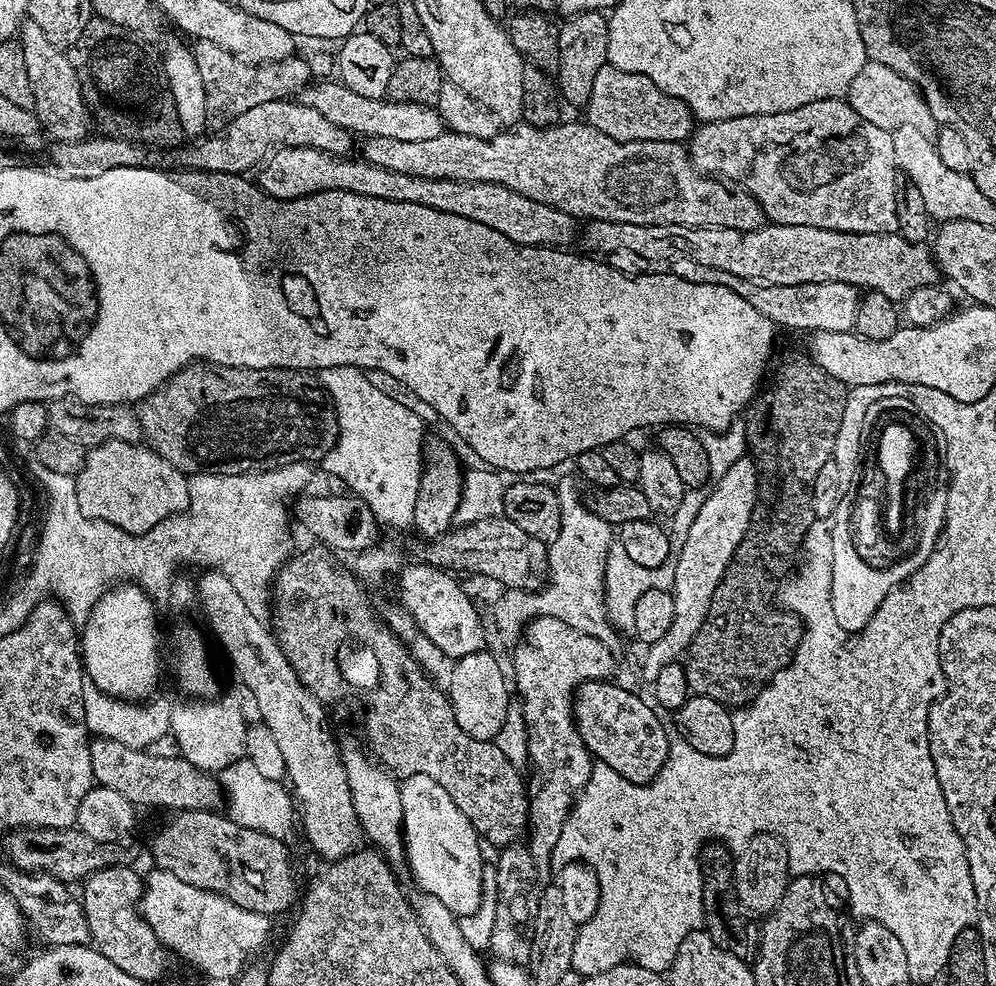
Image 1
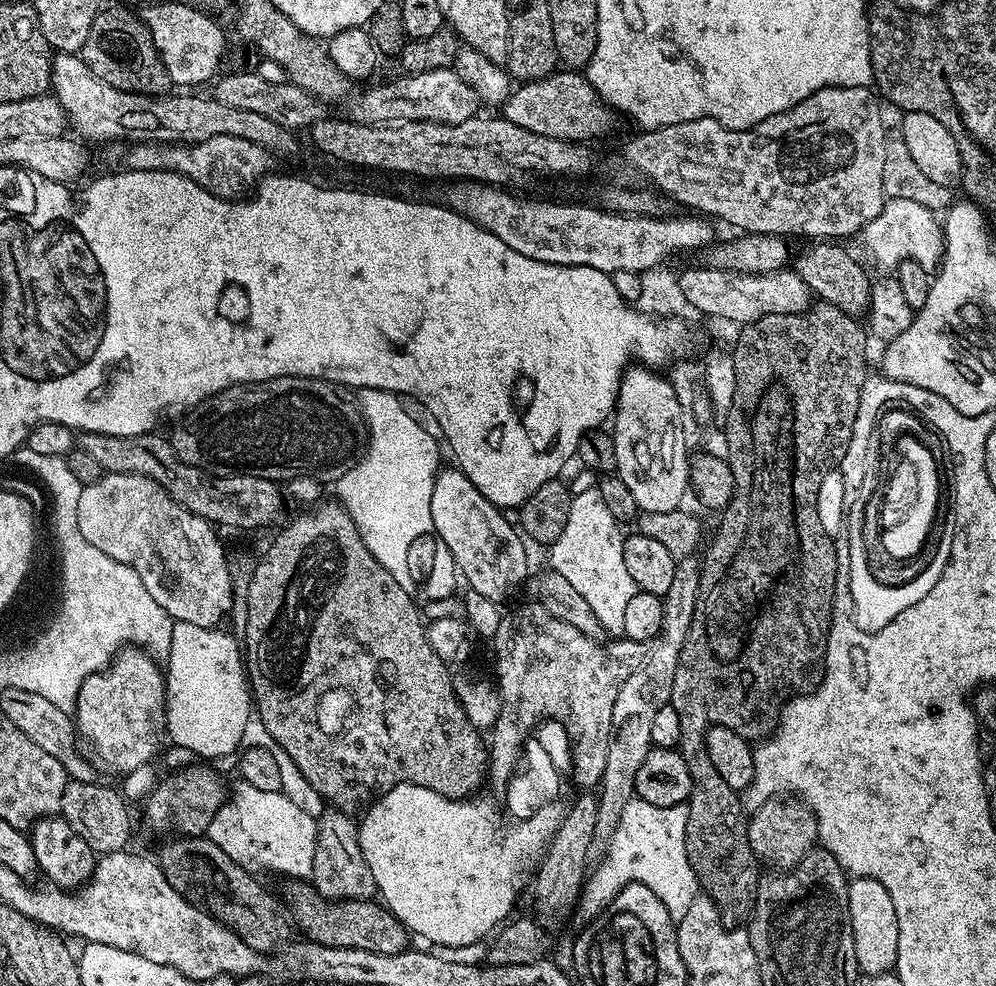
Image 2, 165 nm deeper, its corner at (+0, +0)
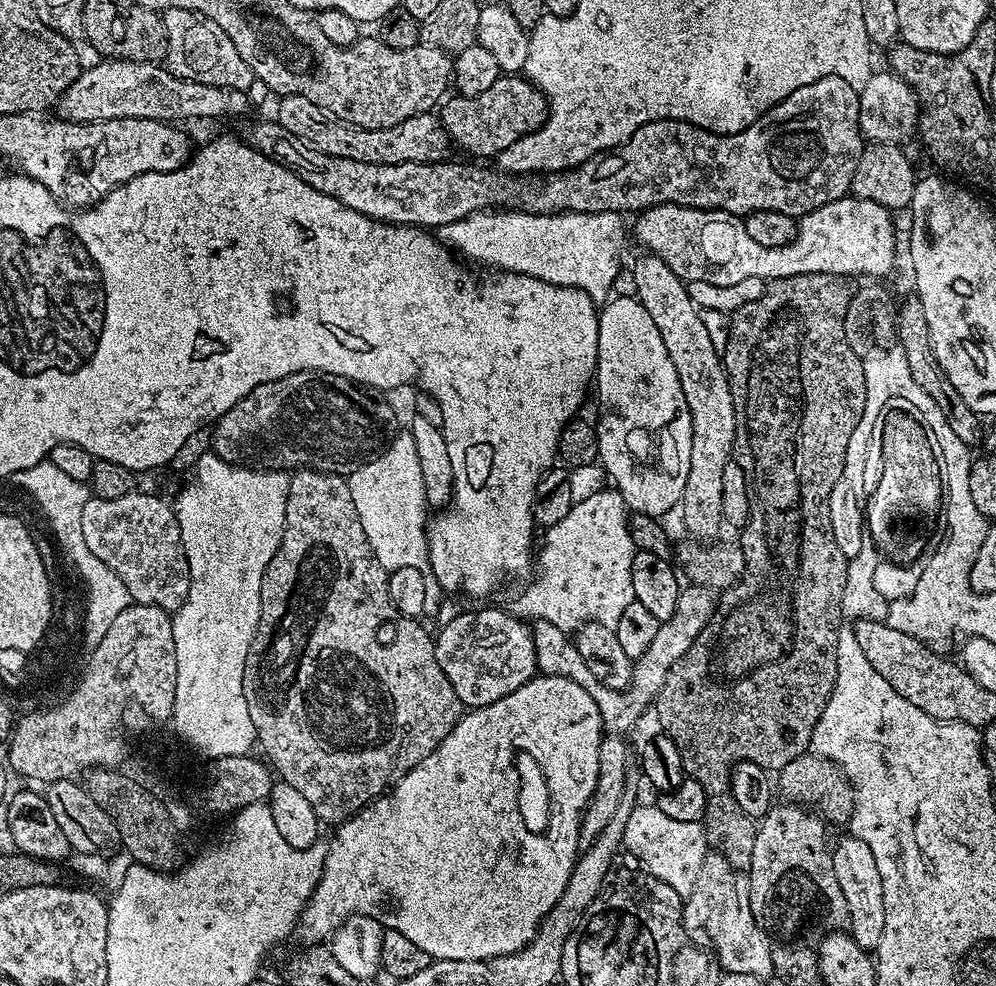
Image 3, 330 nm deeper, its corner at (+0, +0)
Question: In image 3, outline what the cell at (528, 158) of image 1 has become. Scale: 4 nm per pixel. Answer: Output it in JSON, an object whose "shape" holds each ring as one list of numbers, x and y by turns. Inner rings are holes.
{"shape":[[301,96,279,97,280,105,276,108,274,119,290,134,302,138,314,150,322,150,322,154,334,154,338,158,354,158,354,162,374,162,375,164,397,164,398,162,422,162,438,164,445,159,450,149,448,132,439,115,423,112,414,118,406,118,406,122,398,122,398,126,370,130,355,128,353,124,345,124,323,112,310,98]]}

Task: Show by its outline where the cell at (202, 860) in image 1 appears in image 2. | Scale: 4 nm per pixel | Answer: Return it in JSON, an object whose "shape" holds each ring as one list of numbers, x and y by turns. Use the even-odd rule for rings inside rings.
{"shape":[[292,882,288,888,288,900,286,899,286,908,290,913,291,919,301,928,302,931,308,935,307,939,313,944,321,944,322,946,334,946,335,948,353,948,354,950,371,950,374,954,398,954,399,952,405,951,409,947,408,939,410,939,410,933,404,924,394,915,391,910,384,907,383,903,377,902,375,899,370,900,328,900,322,894,318,894,316,889,312,887,311,883,308,882]]}

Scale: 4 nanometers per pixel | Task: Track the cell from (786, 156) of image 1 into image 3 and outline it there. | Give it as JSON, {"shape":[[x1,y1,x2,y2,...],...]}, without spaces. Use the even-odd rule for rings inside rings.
{"shape":[[827,76,826,78,818,78,818,82,810,82,810,86,801,86,799,90,794,90,794,94,790,94,782,102,778,102,778,106,771,108,762,118,758,118,758,122,754,122,749,128,742,130,738,134,719,136,705,128,688,124,685,120,655,120,638,130,634,130,634,134,630,134,630,138,624,144,619,144,612,151,603,153,599,159,593,158,582,162,577,168,570,168,567,172,549,172,544,175,509,174,503,170,497,170,495,167,493,167,494,169,479,168,476,165,479,163,476,162,468,162,472,164,448,164,449,162,438,164,423,164,422,162,375,164,374,162,354,162,354,158,338,158,334,154,322,154,322,150,314,150,314,146,302,142,302,138,290,134,290,130,286,130,272,118,268,118,268,120,262,121,261,124,253,126,250,143,253,148,259,150,266,158,278,162,283,168,290,170,298,178,302,178,302,182,314,186,314,190,322,190,322,194,330,194,330,198,338,198,338,202,342,202,342,206,350,206,350,210,358,210,360,214,366,214,371,220,383,220,385,224,407,224,413,228,425,230,439,230,445,224,465,220,467,216,475,212,486,212,489,210,519,210,522,212,537,212,543,216,548,216,551,212,619,212,621,214,632,212,631,214,639,214,644,209,653,208,659,204,681,204,687,208,710,208,721,212,730,212,733,216,741,218,747,216,750,212,757,212,758,210,778,210,782,214,790,214,793,218,799,218,808,212,814,211,818,206,826,206,826,202,834,202,838,198,851,193,854,172,858,170,860,156,866,147,866,141,860,135,859,109,860,94,858,89,850,86,850,82,846,82,842,78]]}

